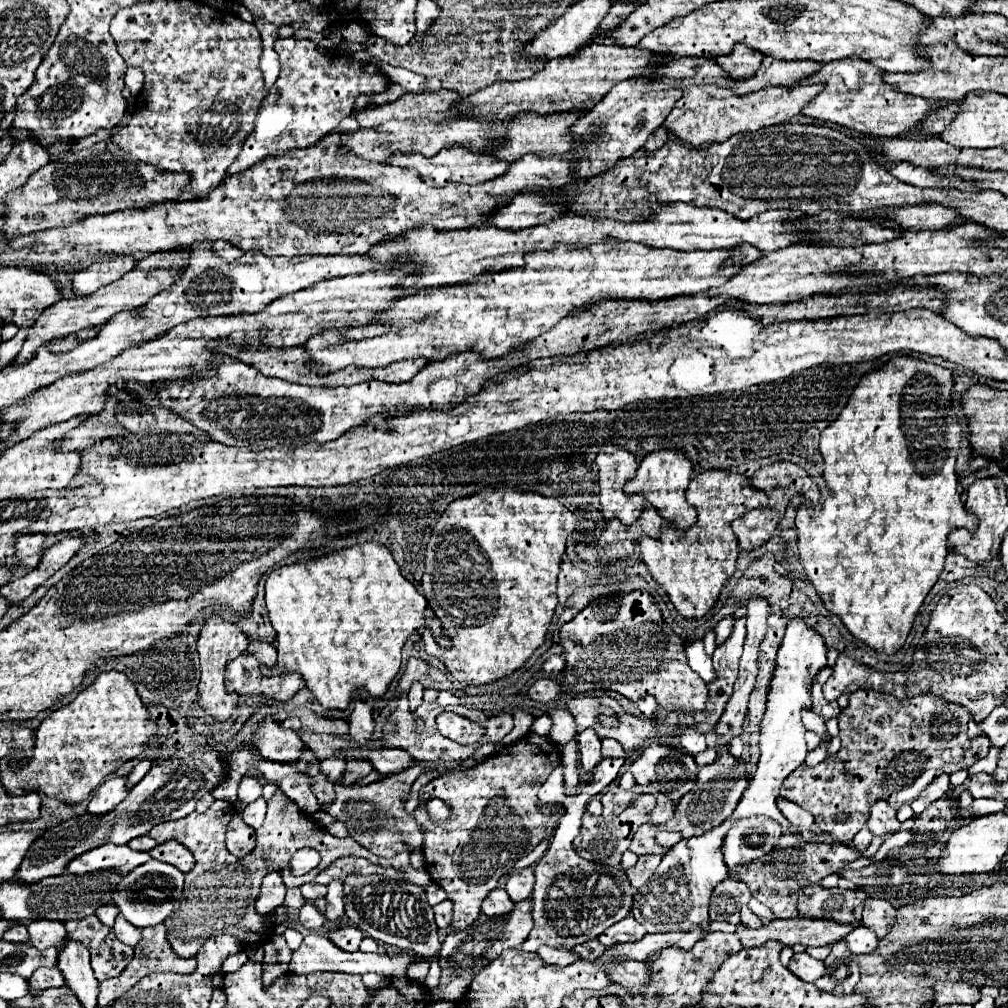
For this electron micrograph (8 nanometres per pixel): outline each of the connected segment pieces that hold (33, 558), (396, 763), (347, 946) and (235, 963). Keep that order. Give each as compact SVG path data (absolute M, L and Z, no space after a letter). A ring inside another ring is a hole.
M25 534L19 536L15 542L15 558L21 568L33 570L39 564L39 558L43 556L43 534Z
M353 746L347 752L347 758L365 758L373 762L373 768L383 774L397 774L415 764L415 758L403 748L381 748L381 750L367 750L367 746Z
M345 926L335 930L335 938L331 938L331 942L335 942L335 946L341 946L343 950L359 950L359 942L363 940L363 932L355 926Z
M239 952L239 954L233 954L231 958L227 958L225 962L223 962L223 972L235 972L235 970L239 970L245 962L247 962L249 958L247 958L247 954L245 952Z

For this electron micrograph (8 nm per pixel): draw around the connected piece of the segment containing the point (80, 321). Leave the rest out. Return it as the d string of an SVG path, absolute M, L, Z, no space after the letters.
M155 252L155 254L149 254L145 260L139 260L135 264L135 268L125 274L125 278L121 278L121 280L109 284L109 286L99 288L95 294L83 296L83 298L71 298L71 300L59 300L59 302L55 302L53 306L49 306L47 310L41 312L39 320L33 326L27 328L29 330L27 340L23 342L23 350L17 354L17 358L13 360L13 364L23 364L23 362L31 360L35 356L35 350L39 346L43 346L47 340L79 332L79 330L83 330L87 326L103 324L111 316L115 316L117 312L135 310L137 306L143 306L155 294L159 294L161 290L165 290L167 286L173 284L173 274L181 266L183 266L183 258L179 256L179 252L175 252L175 254Z

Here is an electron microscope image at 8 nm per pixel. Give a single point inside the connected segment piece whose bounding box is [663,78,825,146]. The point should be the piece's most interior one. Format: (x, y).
(704, 114)

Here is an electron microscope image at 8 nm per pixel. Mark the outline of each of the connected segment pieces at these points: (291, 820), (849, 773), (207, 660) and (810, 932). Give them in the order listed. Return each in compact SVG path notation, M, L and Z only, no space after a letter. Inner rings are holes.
M281 790L269 798L269 810L263 826L259 828L257 836L257 846L251 850L247 856L237 858L225 848L225 830L231 820L231 802L225 800L215 800L207 812L191 812L189 816L175 820L175 822L163 822L151 830L151 838L159 844L161 840L177 840L185 844L193 856L195 856L195 866L185 874L185 888L183 888L183 900L175 906L171 916L165 920L175 922L173 926L167 926L167 940L175 954L183 958L193 958L203 942L209 936L219 936L219 934L231 934L237 936L239 942L245 946L261 946L273 936L273 918L269 914L259 914L255 910L255 900L259 896L261 880L267 872L271 870L283 870L287 868L291 856L303 848L311 846L321 854L319 868L327 868L335 858L341 856L363 856L373 864L379 864L383 868L395 868L401 870L407 882L415 882L419 886L427 886L431 882L431 876L427 870L415 870L411 868L409 862L409 852L401 852L393 858L381 858L371 854L367 848L357 844L351 836L347 838L337 838L329 834L325 828L315 824L305 812L299 810L295 802L291 802ZM311 840L311 842L309 842Z
M858 690L851 694L849 706L839 716L841 750L825 758L817 766L801 764L783 782L779 796L787 798L813 814L821 832L831 834L835 840L849 844L853 836L865 826L869 808L875 800L885 798L893 808L911 804L939 774L953 774L969 768L989 750L989 738L973 722L967 708L947 702L935 694L921 694L911 700L897 700L889 694L872 690Z
M211 614L201 624L199 640L197 640L197 652L201 660L201 680L199 680L199 704L207 710L209 716L215 716L217 720L227 720L233 714L233 708L237 704L237 694L227 692L225 688L225 666L231 658L237 658L249 644L249 638L241 632L241 628L235 622L225 620L221 614Z
M787 918L771 920L769 924L753 930L745 924L739 924L735 934L741 940L743 948L763 946L767 940L779 940L785 946L805 944L805 946L827 946L835 940L841 940L843 934L853 930L853 926L839 926L835 922L823 922L813 918Z

